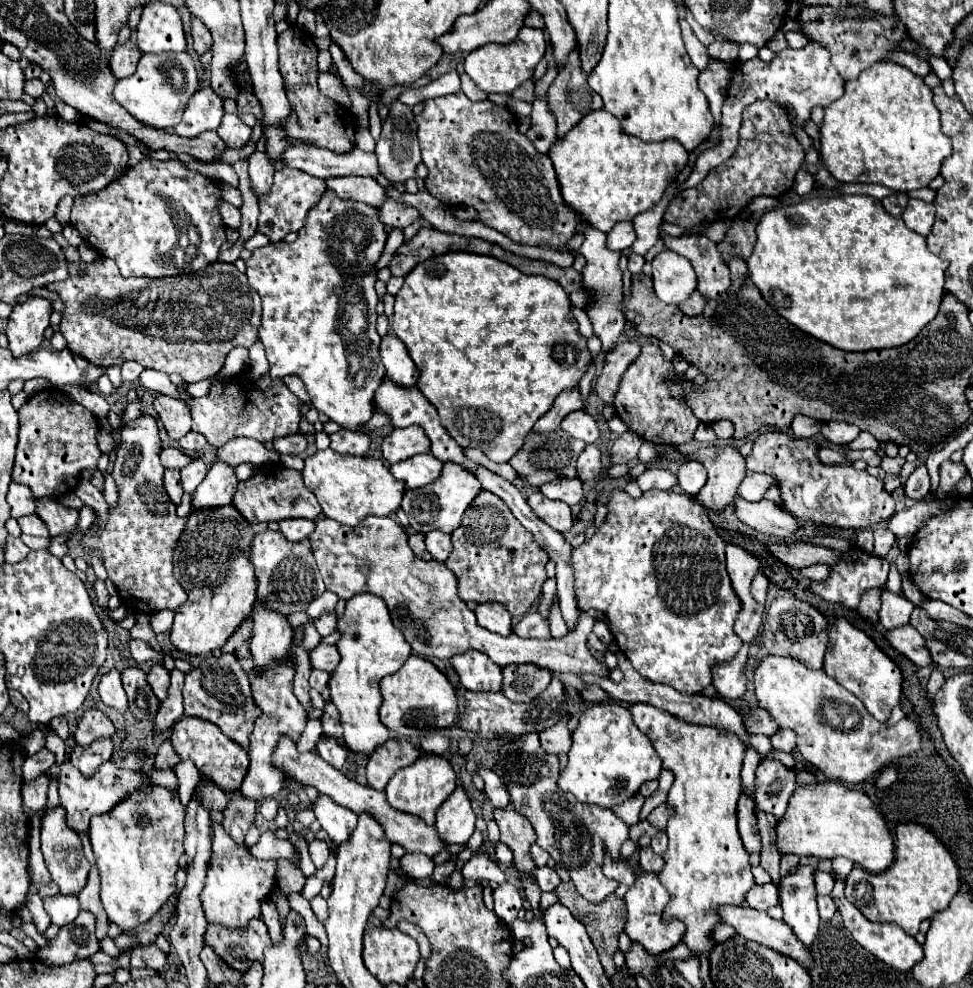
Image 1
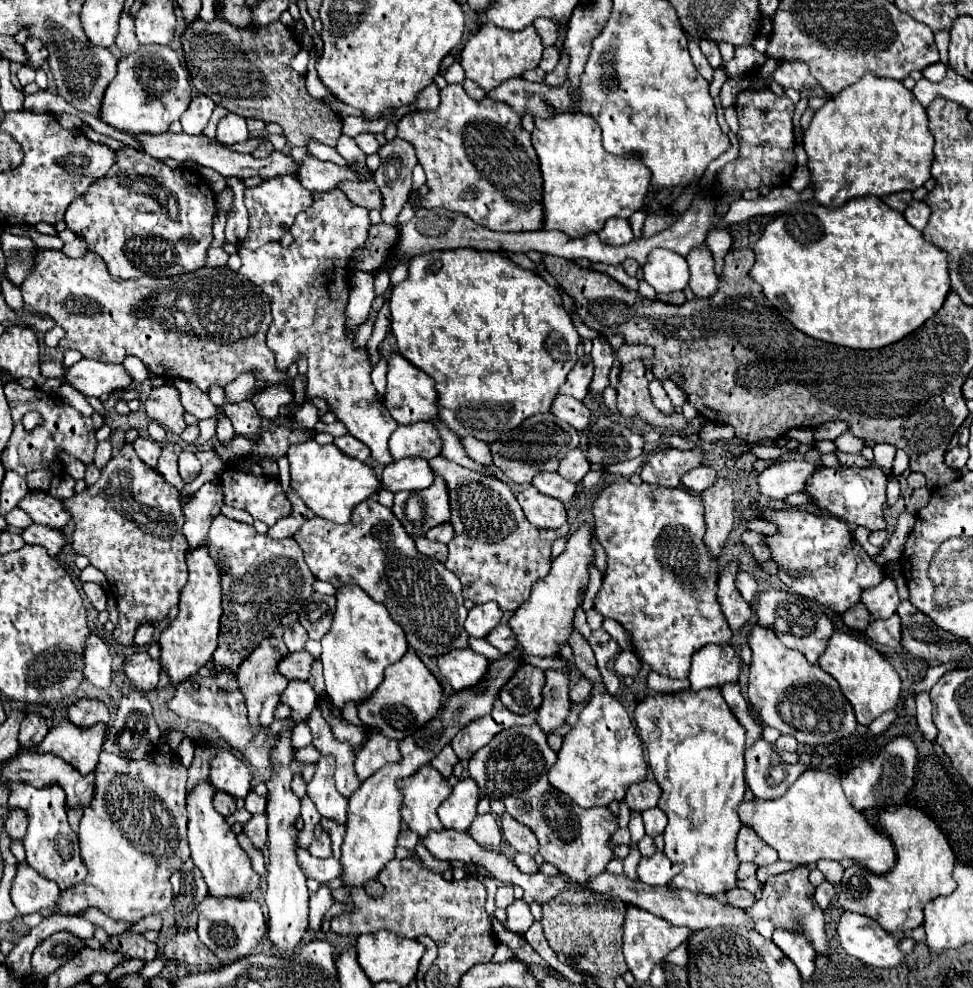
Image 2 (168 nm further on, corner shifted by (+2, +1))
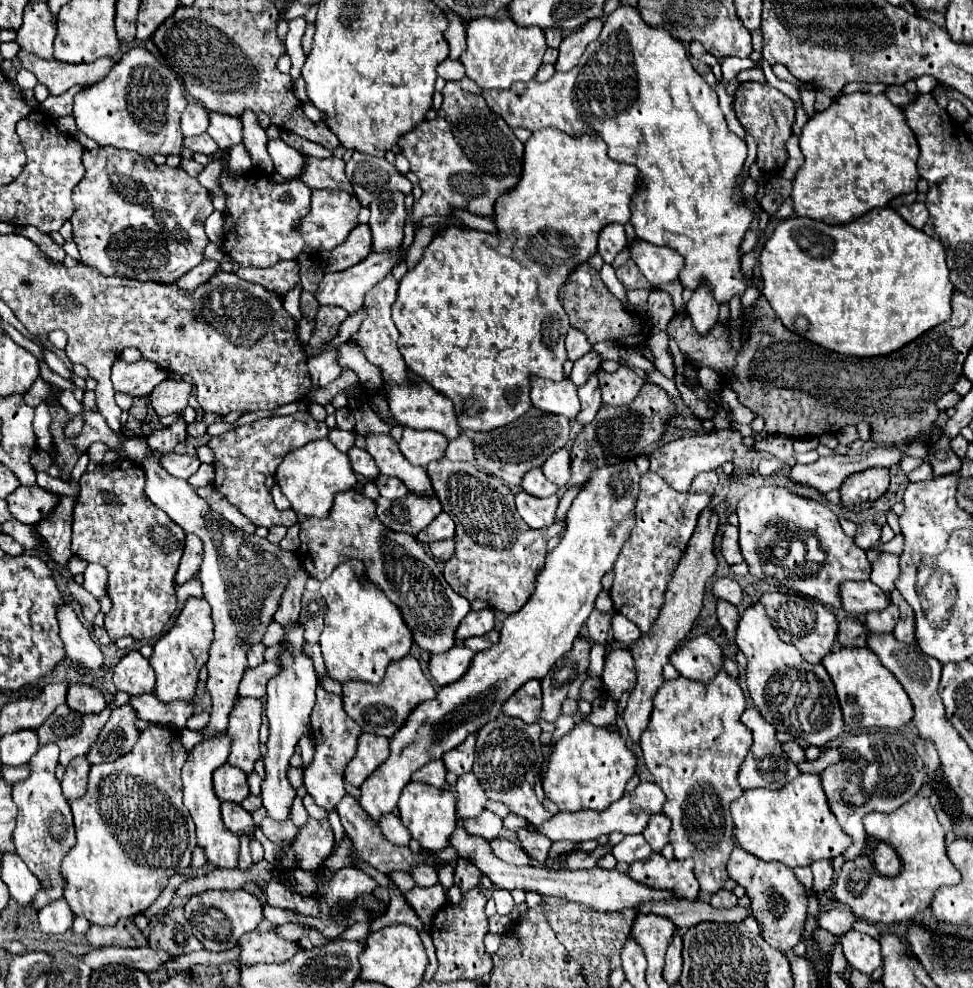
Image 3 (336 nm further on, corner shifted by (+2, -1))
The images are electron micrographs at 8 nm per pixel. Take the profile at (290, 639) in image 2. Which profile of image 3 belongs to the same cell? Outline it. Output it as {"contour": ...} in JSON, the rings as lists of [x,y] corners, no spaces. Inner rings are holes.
{"contour":[[[301,566],[295,574],[295,578],[291,578],[291,582],[287,584],[287,592],[283,592],[283,598],[281,598],[281,604],[279,604],[279,610],[275,612],[273,620],[279,622],[279,624],[293,624],[297,622],[299,618],[299,600],[301,600],[301,594],[305,590],[305,582],[307,582],[309,574],[305,572],[305,568]]]}

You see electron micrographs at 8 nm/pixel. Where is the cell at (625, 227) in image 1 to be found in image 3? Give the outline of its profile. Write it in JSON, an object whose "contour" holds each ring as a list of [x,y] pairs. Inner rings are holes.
{"contour":[[[609,224],[599,234],[599,254],[601,258],[611,264],[613,258],[627,246],[627,236],[621,224]]]}

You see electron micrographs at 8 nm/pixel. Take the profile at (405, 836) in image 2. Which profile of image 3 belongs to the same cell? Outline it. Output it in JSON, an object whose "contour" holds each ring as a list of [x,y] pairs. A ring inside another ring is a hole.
{"contour":[[[383,814],[383,818],[379,818],[379,828],[383,830],[385,838],[397,846],[407,846],[411,840],[409,830],[401,824],[397,814]]]}

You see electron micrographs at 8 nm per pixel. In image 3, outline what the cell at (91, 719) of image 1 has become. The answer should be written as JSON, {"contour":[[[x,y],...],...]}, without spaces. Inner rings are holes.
{"contour":[[[71,684],[67,692],[67,706],[81,714],[99,714],[107,702],[99,688],[89,684]]]}

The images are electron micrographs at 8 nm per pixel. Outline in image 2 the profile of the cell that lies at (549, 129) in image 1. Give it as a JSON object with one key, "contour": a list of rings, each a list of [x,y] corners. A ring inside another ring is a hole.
{"contour":[[[561,54],[561,60],[559,60],[557,68],[553,72],[549,72],[543,82],[547,86],[563,86],[565,84],[565,70],[567,70],[567,56]]]}

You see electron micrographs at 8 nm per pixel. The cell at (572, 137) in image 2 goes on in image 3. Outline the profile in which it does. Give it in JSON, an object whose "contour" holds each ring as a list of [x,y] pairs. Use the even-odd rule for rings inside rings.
{"contour":[[[543,128],[537,130],[529,136],[525,142],[523,150],[523,180],[511,190],[511,194],[505,194],[495,202],[495,226],[497,232],[479,232],[473,228],[461,228],[461,226],[447,226],[443,228],[431,244],[423,250],[421,260],[415,264],[415,268],[407,270],[407,274],[399,280],[399,296],[397,302],[393,304],[393,320],[395,326],[401,334],[399,338],[399,352],[403,354],[407,366],[421,376],[427,384],[431,384],[437,392],[443,396],[451,398],[455,404],[455,412],[459,418],[459,424],[463,432],[479,432],[479,430],[495,430],[499,426],[505,426],[519,416],[523,416],[533,404],[529,400],[529,390],[531,382],[529,376],[537,374],[541,378],[551,378],[551,380],[563,380],[563,362],[567,360],[565,352],[565,336],[569,330],[569,318],[567,312],[563,310],[563,304],[559,300],[559,290],[563,288],[563,282],[567,282],[569,274],[577,268],[577,264],[587,262],[595,252],[597,252],[597,236],[607,224],[625,224],[631,214],[629,214],[629,202],[635,192],[637,184],[637,170],[631,164],[619,164],[607,156],[607,146],[601,142],[599,136],[595,134],[581,134],[577,138],[567,136],[565,132],[559,132],[555,128]]]}

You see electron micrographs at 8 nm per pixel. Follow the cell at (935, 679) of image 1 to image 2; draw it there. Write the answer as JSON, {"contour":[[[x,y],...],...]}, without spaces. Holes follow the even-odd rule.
{"contour":[[[921,692],[917,694],[917,722],[919,722],[919,728],[923,732],[923,736],[927,740],[933,740],[937,736],[937,728],[931,720],[931,700],[929,700],[929,692]]]}

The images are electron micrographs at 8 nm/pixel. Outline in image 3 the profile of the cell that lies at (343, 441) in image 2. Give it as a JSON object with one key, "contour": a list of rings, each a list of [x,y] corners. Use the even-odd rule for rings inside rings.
{"contour":[[[353,446],[349,452],[347,452],[349,460],[351,460],[351,468],[355,474],[361,474],[365,478],[371,478],[371,480],[377,480],[379,478],[379,468],[375,466],[375,460],[371,458],[371,454],[367,454],[367,450],[361,450],[357,446]]]}

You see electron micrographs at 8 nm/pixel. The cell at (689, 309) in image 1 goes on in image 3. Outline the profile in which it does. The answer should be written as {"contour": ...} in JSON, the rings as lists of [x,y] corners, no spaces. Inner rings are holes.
{"contour":[[[653,290],[649,294],[649,320],[653,328],[657,330],[667,330],[671,318],[673,318],[673,302],[671,296],[665,290]]]}

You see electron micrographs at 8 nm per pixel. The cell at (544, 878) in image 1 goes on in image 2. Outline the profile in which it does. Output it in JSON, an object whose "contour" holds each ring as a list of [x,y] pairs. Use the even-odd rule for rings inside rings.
{"contour":[[[517,854],[513,862],[515,862],[515,866],[517,866],[521,872],[539,872],[539,866],[537,866],[537,862],[533,860],[533,856]]]}

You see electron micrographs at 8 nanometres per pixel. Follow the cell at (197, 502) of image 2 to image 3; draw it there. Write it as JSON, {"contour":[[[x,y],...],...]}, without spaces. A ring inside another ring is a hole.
{"contour":[[[189,534],[187,542],[185,542],[185,552],[183,552],[179,570],[175,574],[175,584],[177,586],[195,578],[195,574],[199,572],[199,566],[201,566],[201,558],[203,558],[203,542],[197,536]]]}

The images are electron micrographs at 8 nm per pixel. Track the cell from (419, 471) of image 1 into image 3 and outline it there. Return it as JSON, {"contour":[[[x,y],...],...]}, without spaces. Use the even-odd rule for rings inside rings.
{"contour":[[[381,476],[375,484],[377,484],[381,496],[387,500],[397,500],[397,498],[407,496],[407,486],[403,486],[403,482],[399,482],[399,478]]]}

